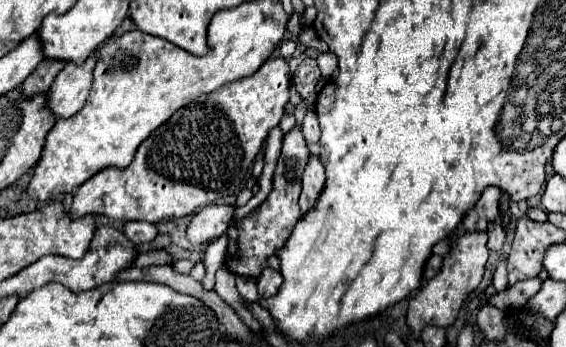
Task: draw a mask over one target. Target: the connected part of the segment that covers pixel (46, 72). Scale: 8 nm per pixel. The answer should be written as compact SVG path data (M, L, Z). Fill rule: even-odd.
M43 59L35 71L23 81L23 85L19 87L21 93L25 97L33 97L33 95L41 95L41 93L47 93L55 75L63 69L65 63L59 63L59 61L51 61L51 59Z

